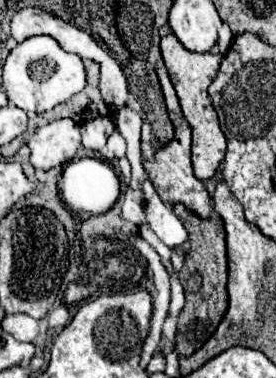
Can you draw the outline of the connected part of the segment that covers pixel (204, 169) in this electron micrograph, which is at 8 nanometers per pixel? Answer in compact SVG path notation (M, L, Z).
M173 34L163 36L159 48L161 48L165 68L169 72L171 84L175 86L175 92L179 96L183 116L189 122L191 132L193 132L193 148L191 148L193 172L199 180L209 180L215 174L215 170L219 168L219 164L223 162L223 158L225 158L225 136L219 128L217 114L215 114L215 110L211 106L211 100L209 100L209 94L207 94L209 84L213 82L213 78L219 72L219 64L221 64L223 56L221 54L211 54L211 52L205 52L205 54L189 52Z

